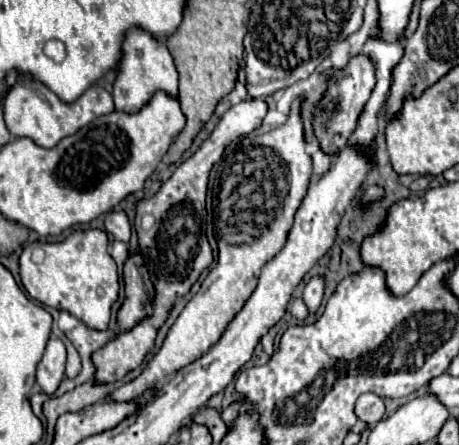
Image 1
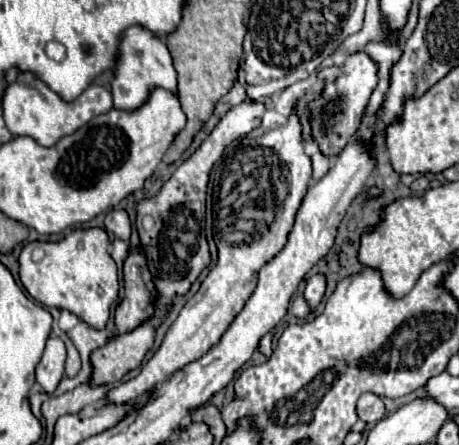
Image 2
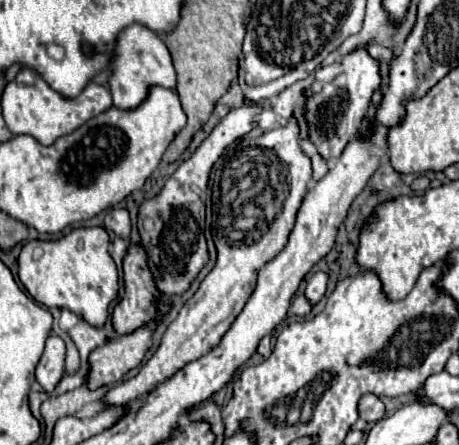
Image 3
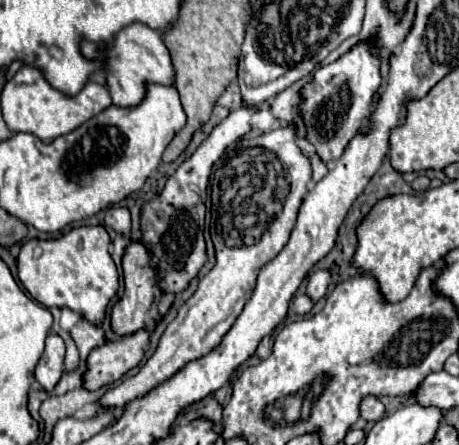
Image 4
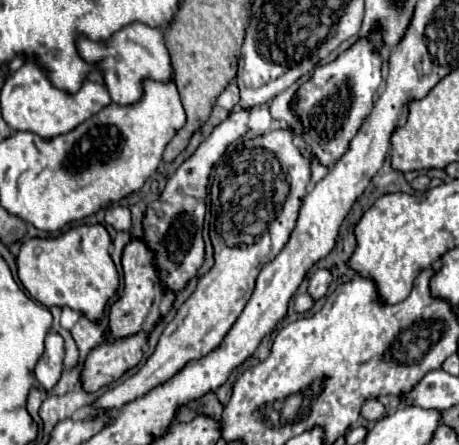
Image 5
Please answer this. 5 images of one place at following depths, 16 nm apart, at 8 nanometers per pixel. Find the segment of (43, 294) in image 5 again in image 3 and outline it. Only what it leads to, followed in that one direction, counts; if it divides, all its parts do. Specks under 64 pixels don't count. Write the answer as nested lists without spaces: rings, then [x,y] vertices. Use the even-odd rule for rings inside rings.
[[[102,226],[74,228],[60,240],[30,240],[18,256],[18,278],[36,302],[48,308],[68,308],[100,328],[108,318],[110,302],[118,294],[118,272],[108,246],[110,238]]]

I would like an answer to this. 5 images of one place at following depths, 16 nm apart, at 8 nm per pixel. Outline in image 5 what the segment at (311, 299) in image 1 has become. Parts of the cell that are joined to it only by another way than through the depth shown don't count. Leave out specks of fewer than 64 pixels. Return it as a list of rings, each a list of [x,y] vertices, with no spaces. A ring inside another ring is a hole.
[[[320,268],[310,276],[310,286],[308,286],[308,294],[318,300],[328,292],[328,286],[332,282],[332,274],[328,268]]]

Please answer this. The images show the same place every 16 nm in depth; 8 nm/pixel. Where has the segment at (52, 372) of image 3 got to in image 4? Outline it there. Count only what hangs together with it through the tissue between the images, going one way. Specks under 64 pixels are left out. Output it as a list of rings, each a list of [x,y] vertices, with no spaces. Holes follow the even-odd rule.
[[[50,332],[46,338],[46,350],[40,362],[36,364],[36,380],[46,392],[52,392],[62,372],[64,372],[64,340],[58,334]]]

